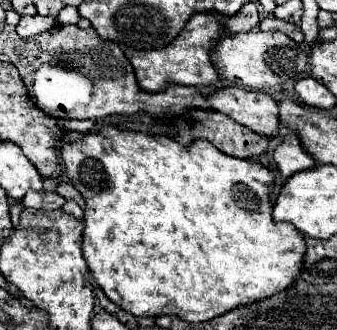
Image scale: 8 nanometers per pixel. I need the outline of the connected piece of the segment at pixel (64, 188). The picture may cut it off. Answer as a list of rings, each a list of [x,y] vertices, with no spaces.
[[[59,183],[59,187],[57,187],[57,193],[61,195],[61,197],[65,197],[65,199],[73,199],[81,209],[85,209],[85,201],[83,201],[83,197],[81,197],[81,193],[73,187],[73,185],[69,185],[69,183]]]

